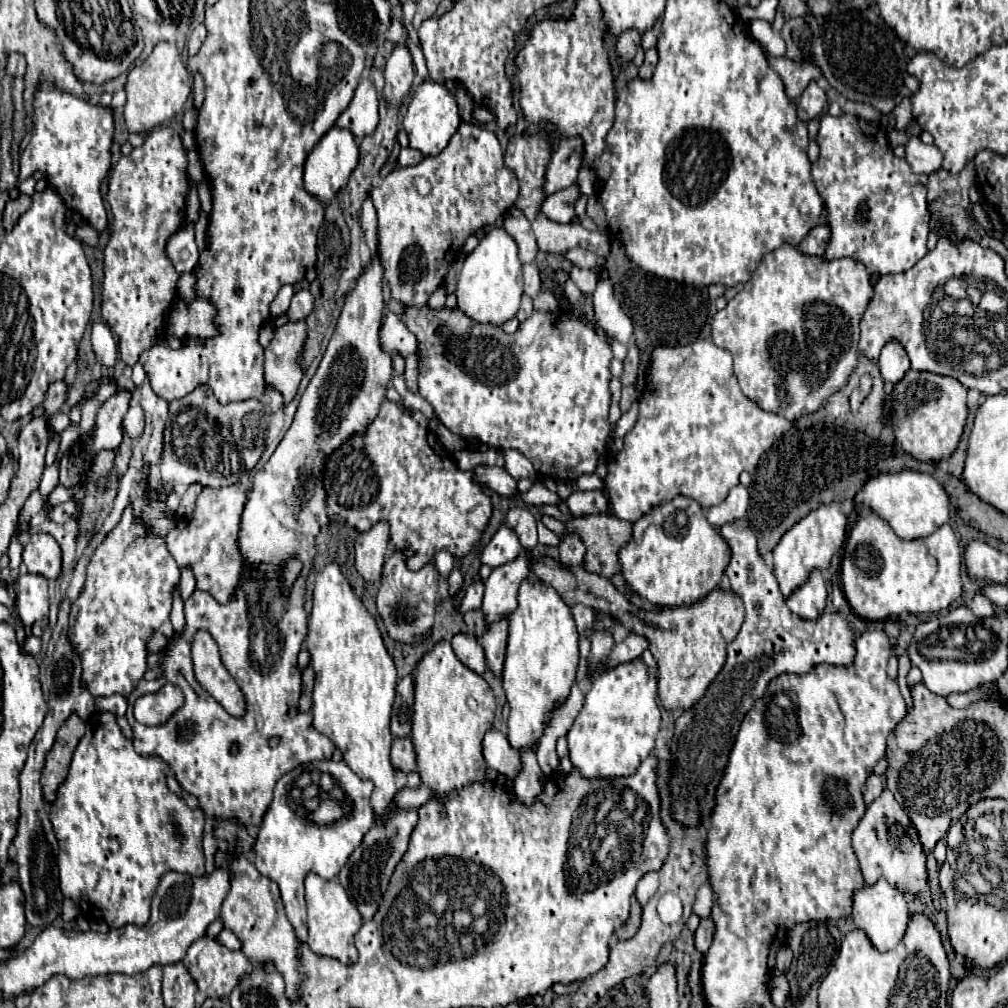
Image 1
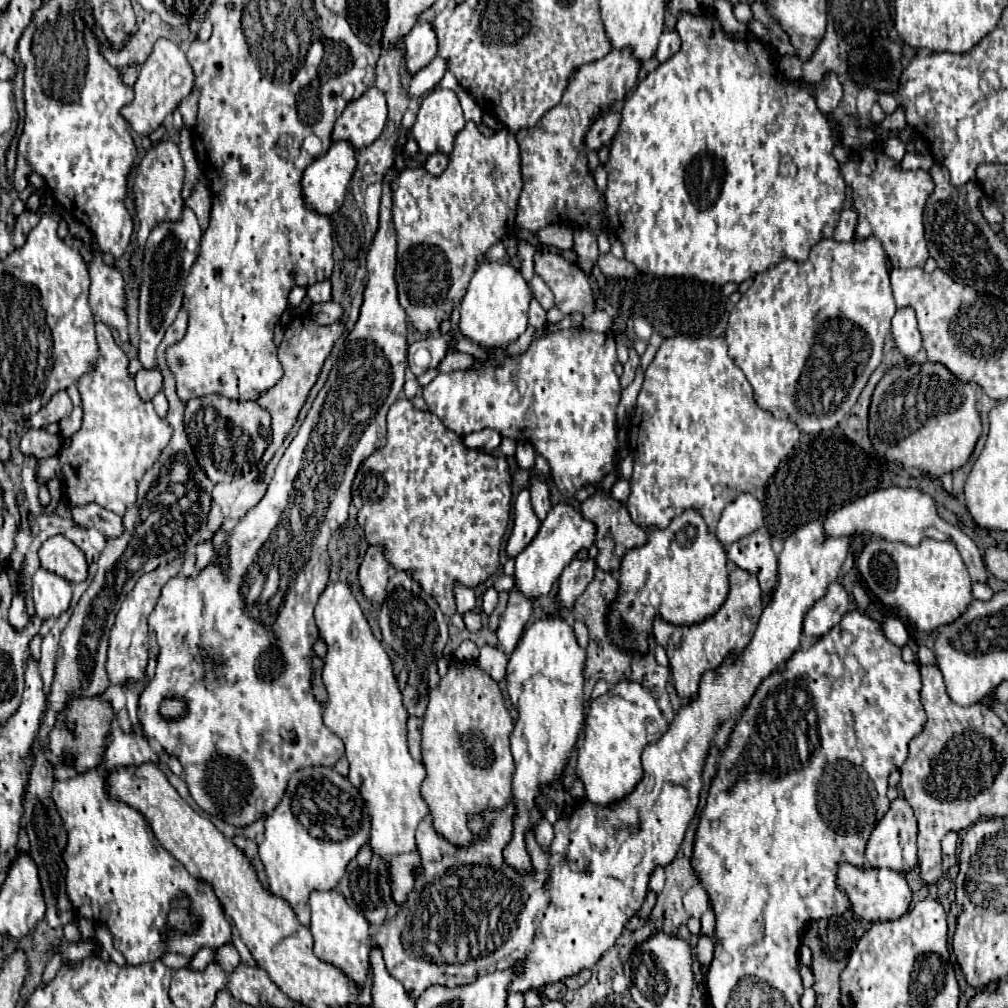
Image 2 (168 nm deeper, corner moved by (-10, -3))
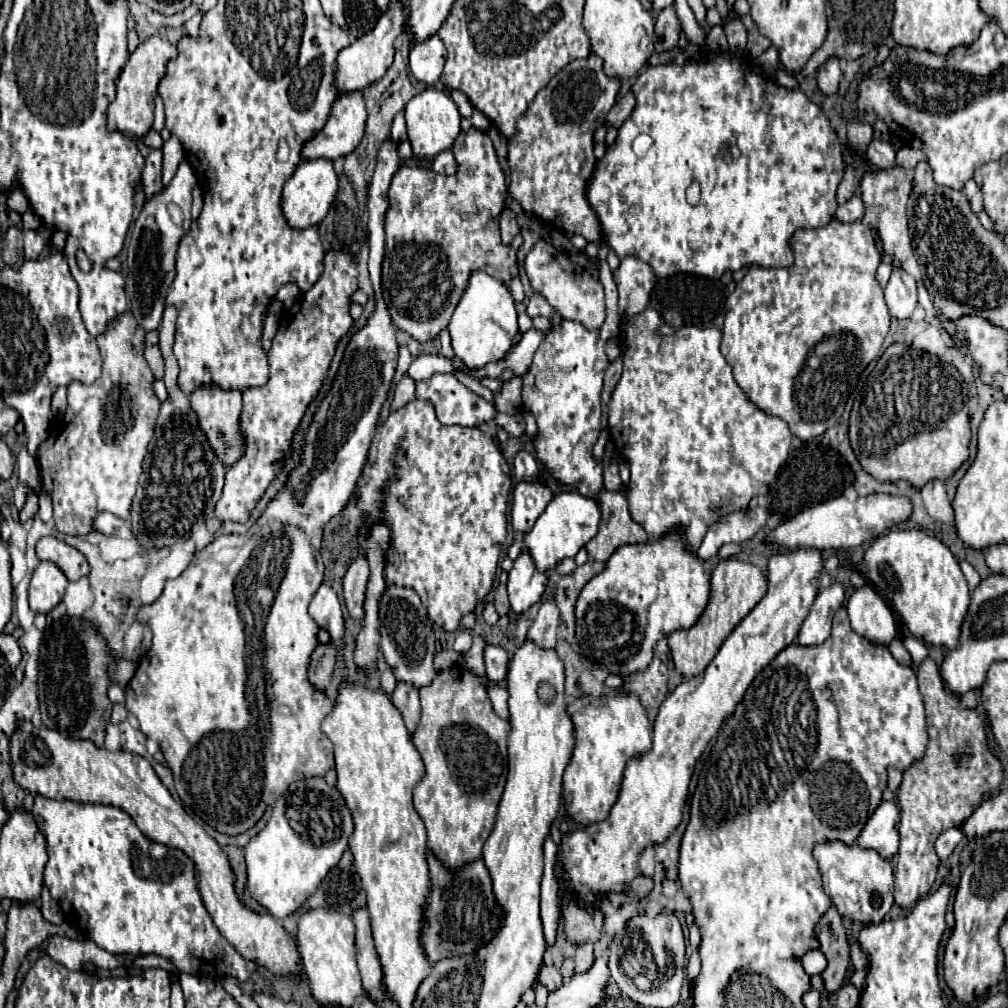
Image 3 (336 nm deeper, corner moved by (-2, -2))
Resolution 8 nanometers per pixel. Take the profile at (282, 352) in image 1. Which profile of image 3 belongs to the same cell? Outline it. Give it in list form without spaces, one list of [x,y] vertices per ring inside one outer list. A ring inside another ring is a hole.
[[[328,251],[324,257],[322,277],[318,279],[318,283],[310,291],[300,295],[300,299],[298,299],[300,309],[288,313],[286,325],[280,327],[276,337],[272,339],[272,347],[268,351],[270,377],[268,377],[266,385],[246,387],[246,391],[242,391],[244,403],[242,403],[242,415],[240,415],[240,431],[242,431],[244,441],[246,441],[246,451],[244,451],[242,459],[238,459],[238,463],[228,467],[224,493],[222,493],[220,501],[216,503],[216,517],[220,521],[238,521],[238,523],[248,521],[256,503],[262,499],[262,495],[266,493],[270,483],[282,471],[286,457],[288,457],[288,451],[290,451],[290,445],[292,445],[292,437],[294,437],[308,405],[312,403],[312,399],[318,395],[318,391],[324,385],[324,379],[326,379],[328,367],[332,363],[336,345],[354,325],[354,319],[350,317],[350,305],[352,305],[352,295],[356,291],[358,291],[356,257],[352,253],[344,253],[344,251]]]

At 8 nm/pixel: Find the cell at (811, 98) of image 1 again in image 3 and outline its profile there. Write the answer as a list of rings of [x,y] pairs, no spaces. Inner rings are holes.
[[[830,57],[820,69],[818,69],[818,87],[826,93],[826,95],[834,95],[838,93],[838,85],[840,85],[840,61],[836,57]]]

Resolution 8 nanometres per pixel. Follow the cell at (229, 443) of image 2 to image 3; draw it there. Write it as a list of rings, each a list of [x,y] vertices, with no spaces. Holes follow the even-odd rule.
[[[202,385],[190,395],[190,403],[192,403],[192,409],[200,417],[200,427],[204,429],[210,445],[214,447],[222,463],[224,465],[236,463],[244,453],[244,439],[242,439],[240,423],[238,423],[240,411],[242,411],[242,393],[236,389],[224,391],[218,385]]]

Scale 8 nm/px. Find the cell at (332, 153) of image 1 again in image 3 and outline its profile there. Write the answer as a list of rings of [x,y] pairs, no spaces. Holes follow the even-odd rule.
[[[314,159],[314,161],[302,161],[294,175],[284,183],[284,191],[282,191],[282,213],[286,223],[290,223],[290,227],[294,229],[306,229],[306,227],[314,227],[316,223],[320,223],[334,197],[338,191],[338,177],[336,171],[332,167],[332,161],[328,159]]]

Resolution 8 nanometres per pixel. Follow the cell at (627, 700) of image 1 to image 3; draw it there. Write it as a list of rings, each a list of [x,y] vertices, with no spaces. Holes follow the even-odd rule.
[[[636,695],[618,697],[580,697],[568,705],[568,717],[574,725],[574,755],[564,777],[564,807],[578,825],[604,821],[618,799],[624,767],[630,759],[650,751],[652,731],[646,711]]]

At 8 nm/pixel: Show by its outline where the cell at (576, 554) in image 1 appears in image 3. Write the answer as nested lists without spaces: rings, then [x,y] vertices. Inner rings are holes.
[[[546,601],[540,605],[536,619],[532,621],[526,639],[538,643],[542,649],[554,649],[556,645],[556,627],[560,621],[560,613],[554,601]]]

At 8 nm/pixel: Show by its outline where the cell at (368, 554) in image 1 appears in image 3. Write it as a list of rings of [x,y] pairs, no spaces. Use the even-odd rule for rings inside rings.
[[[360,555],[356,561],[352,561],[352,565],[348,567],[342,585],[344,585],[344,601],[346,601],[346,609],[348,615],[354,621],[360,621],[364,617],[364,593],[366,593],[366,583],[368,583],[368,561]]]

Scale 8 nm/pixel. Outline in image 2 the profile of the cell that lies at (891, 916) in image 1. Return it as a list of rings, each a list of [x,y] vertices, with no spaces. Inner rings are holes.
[[[840,864],[838,870],[838,886],[848,894],[852,912],[858,914],[864,922],[878,922],[878,920],[898,920],[908,912],[912,902],[912,890],[906,884],[904,874],[894,872],[890,868],[854,868],[850,864]]]

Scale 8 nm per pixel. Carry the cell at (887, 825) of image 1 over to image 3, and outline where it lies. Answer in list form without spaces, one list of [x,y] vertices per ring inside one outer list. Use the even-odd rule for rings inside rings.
[[[882,801],[860,831],[856,845],[862,849],[874,849],[882,857],[890,859],[898,851],[898,823],[900,811],[896,803]]]

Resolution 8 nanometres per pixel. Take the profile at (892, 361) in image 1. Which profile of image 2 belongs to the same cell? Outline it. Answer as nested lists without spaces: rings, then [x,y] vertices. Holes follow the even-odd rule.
[[[902,308],[892,318],[892,336],[896,348],[904,354],[906,360],[912,360],[922,350],[922,338],[916,324],[912,308]]]

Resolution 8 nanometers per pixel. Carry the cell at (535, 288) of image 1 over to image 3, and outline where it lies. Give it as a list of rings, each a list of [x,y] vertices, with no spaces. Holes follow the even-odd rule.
[[[532,295],[530,297],[530,303],[528,303],[528,315],[534,319],[534,317],[548,317],[548,319],[554,319],[556,317],[556,311],[554,307],[550,307],[550,303],[542,297],[542,295]]]

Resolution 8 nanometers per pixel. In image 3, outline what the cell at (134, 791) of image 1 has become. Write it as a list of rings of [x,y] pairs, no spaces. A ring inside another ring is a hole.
[[[36,797],[34,799],[34,807],[32,813],[42,829],[42,833],[46,835],[48,841],[48,865],[44,869],[44,885],[50,889],[50,895],[60,903],[66,921],[78,929],[86,939],[92,939],[98,947],[106,949],[112,955],[160,955],[164,959],[170,959],[176,969],[180,973],[188,973],[188,975],[204,975],[204,977],[214,977],[214,979],[222,979],[222,977],[236,977],[238,983],[244,983],[250,979],[250,975],[256,969],[256,963],[250,959],[244,959],[232,945],[230,941],[218,931],[218,927],[214,925],[214,921],[210,919],[210,913],[206,911],[200,891],[198,891],[198,873],[194,871],[194,861],[184,853],[178,851],[174,847],[164,847],[158,843],[148,841],[148,837],[136,827],[136,823],[132,821],[132,817],[128,813],[114,813],[112,805],[92,805],[92,803],[76,803],[76,801],[52,801],[46,797]]]

